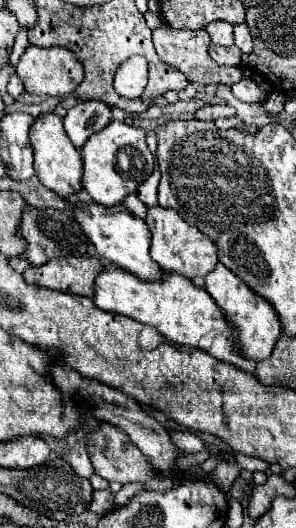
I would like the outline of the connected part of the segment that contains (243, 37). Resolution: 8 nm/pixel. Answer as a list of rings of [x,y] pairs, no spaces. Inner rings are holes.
[[[247,23],[235,25],[235,45],[237,45],[243,53],[249,53],[249,51],[251,51],[251,33],[249,33]]]

